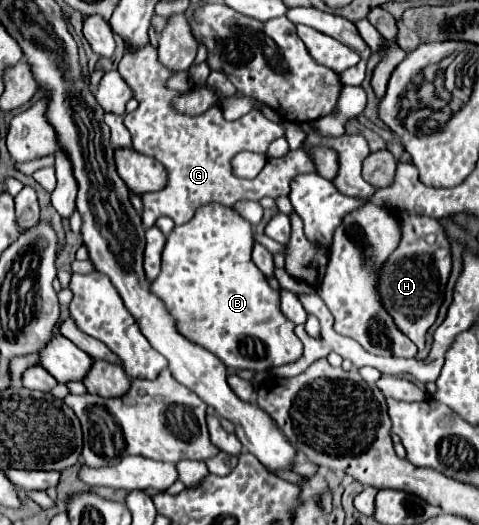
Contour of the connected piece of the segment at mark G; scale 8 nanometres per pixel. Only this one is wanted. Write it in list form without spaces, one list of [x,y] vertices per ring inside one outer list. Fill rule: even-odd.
[[[145,43],[143,47],[125,45],[125,55],[119,63],[119,73],[133,87],[135,99],[139,101],[139,109],[135,113],[125,115],[125,127],[131,131],[133,147],[139,153],[147,153],[157,161],[165,161],[169,171],[167,185],[161,191],[145,193],[143,201],[143,225],[149,229],[163,215],[171,217],[175,225],[187,223],[195,209],[217,201],[223,205],[235,205],[237,201],[261,201],[263,197],[279,199],[289,197],[291,181],[303,173],[315,173],[315,163],[309,157],[307,149],[301,147],[297,151],[287,153],[283,159],[267,157],[265,169],[253,179],[239,179],[231,173],[231,157],[239,151],[257,151],[267,155],[267,147],[273,139],[284,135],[279,123],[267,119],[261,111],[251,111],[237,121],[227,121],[219,105],[209,107],[209,111],[201,115],[185,115],[175,107],[175,99],[185,95],[187,91],[175,91],[167,87],[169,77],[177,75],[177,71],[165,67],[157,59],[157,47]]]

